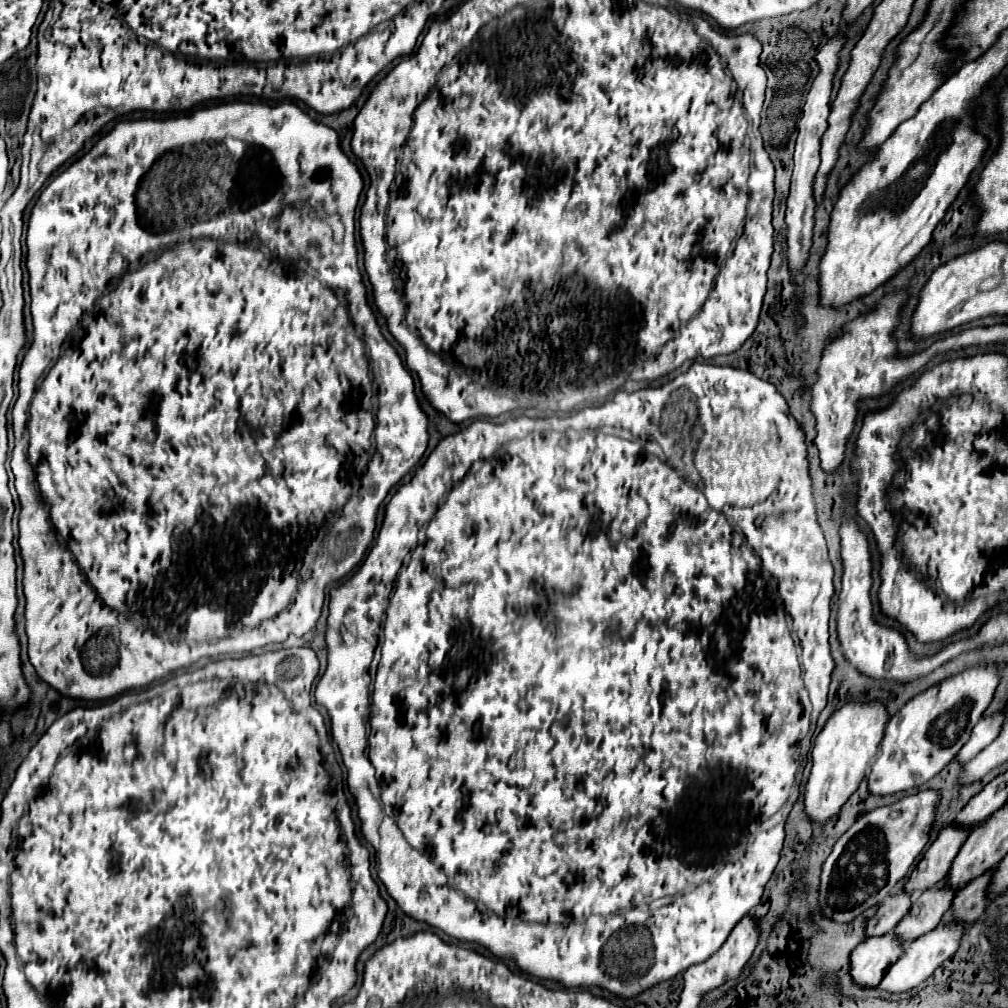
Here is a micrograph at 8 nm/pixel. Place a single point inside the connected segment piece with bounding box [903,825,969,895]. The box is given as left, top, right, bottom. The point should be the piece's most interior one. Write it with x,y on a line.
931,869

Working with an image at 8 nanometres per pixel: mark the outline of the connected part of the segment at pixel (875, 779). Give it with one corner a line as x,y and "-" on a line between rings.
993,665
971,667
905,703
887,723
877,759
867,775
869,795
895,795
935,777
969,739
969,731
991,703
995,687
997,669

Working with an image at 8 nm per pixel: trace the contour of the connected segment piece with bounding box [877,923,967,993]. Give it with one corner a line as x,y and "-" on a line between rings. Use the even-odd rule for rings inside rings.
941,923
937,929
929,931
929,935
923,935
921,939
915,939
913,943
909,943
909,947
903,947
901,957
897,959
897,963
893,963
889,967
889,971
885,973
885,977
881,979
877,989
883,991
883,993
905,993
905,991
911,991
911,989
919,987
919,983
927,981
933,975
933,971
947,957
951,957
957,951
959,939
965,931
967,931
967,927
961,927
957,923

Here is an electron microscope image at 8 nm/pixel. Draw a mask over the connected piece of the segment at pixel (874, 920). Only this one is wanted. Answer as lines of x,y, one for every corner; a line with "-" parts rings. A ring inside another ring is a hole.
899,891
897,895
889,895
879,905
877,913
867,921
865,939
889,935
895,929
895,925
899,923
899,919
905,915
905,911
909,911
909,907
911,907
911,897
907,893

